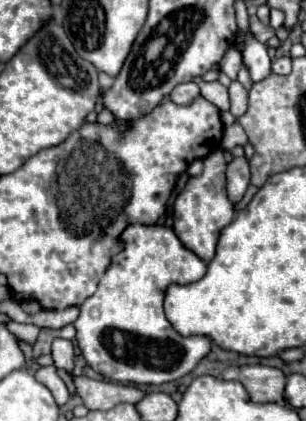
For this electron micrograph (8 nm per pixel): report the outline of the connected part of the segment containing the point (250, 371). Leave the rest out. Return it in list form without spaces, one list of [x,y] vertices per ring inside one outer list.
[[[241,365],[241,367],[229,367],[221,375],[227,381],[239,381],[243,383],[245,391],[249,393],[253,403],[279,403],[283,405],[283,387],[285,387],[285,375],[267,365]]]

